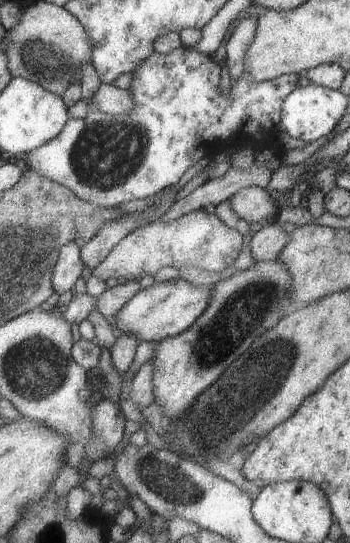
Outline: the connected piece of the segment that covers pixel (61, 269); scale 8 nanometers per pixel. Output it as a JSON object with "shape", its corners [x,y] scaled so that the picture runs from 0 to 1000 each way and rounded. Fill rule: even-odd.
{"shape":[[[220,446],[189,451],[174,464],[174,477],[157,497],[157,532],[177,545],[217,530],[240,508],[249,486],[237,473],[237,457]]]}

